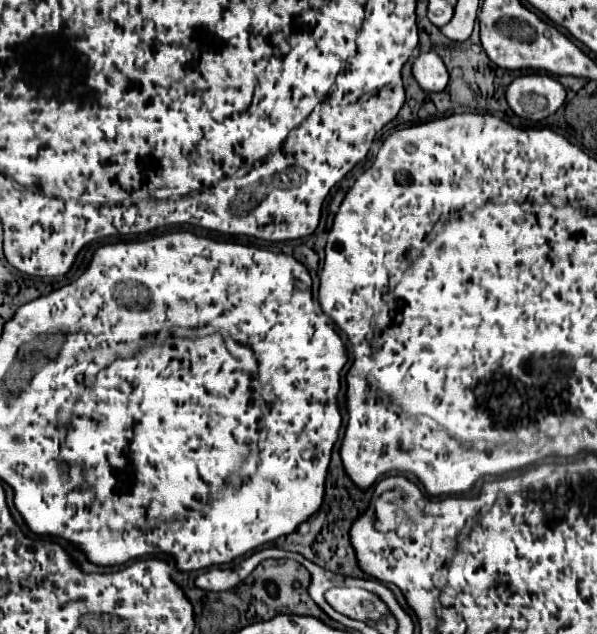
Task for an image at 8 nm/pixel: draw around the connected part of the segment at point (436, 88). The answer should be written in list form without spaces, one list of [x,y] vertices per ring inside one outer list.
[[[435,52],[419,54],[413,62],[413,78],[425,92],[441,92],[449,82],[447,68]]]

